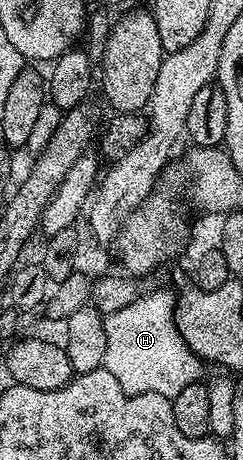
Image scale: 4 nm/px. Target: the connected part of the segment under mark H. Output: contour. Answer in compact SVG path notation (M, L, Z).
M154 291L151 295L143 294L127 308L120 309L105 316L106 324L106 368L120 381L120 389L124 389L129 395L140 393L160 393L172 397L184 389L184 385L192 385L203 378L203 360L194 355L192 349L181 339L177 326L174 323L175 296L169 291Z

